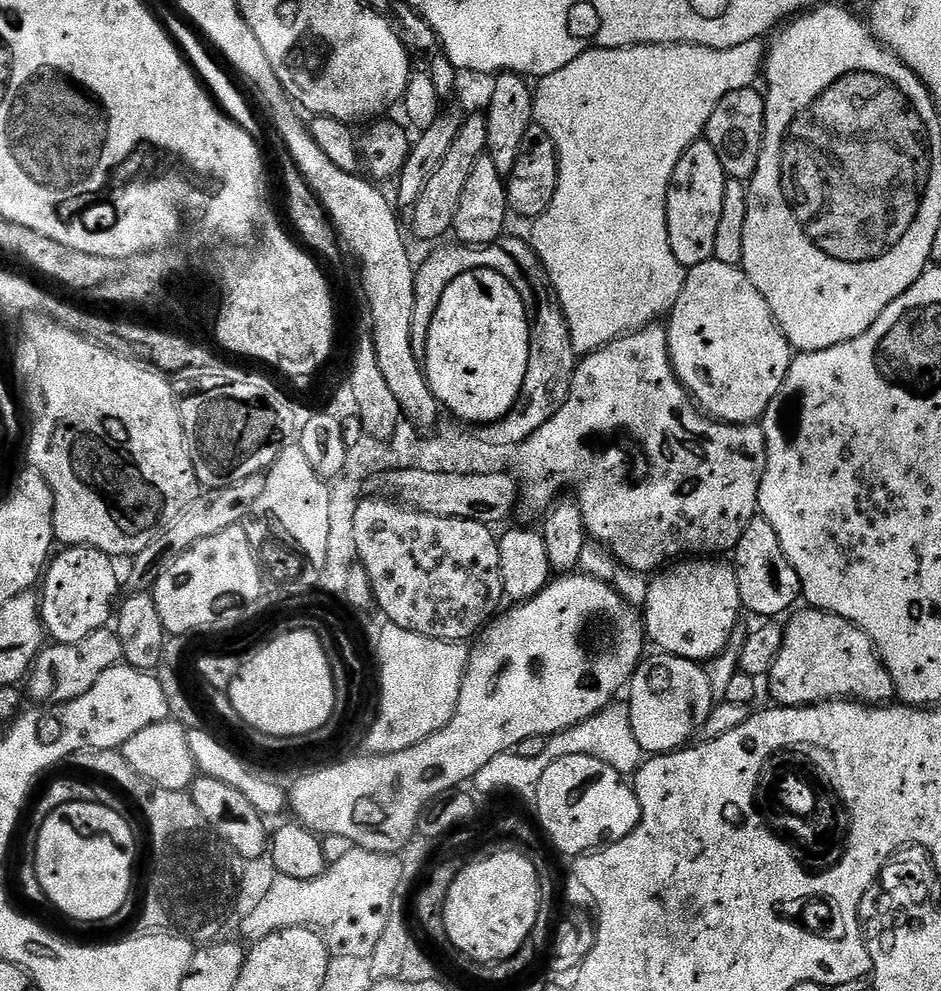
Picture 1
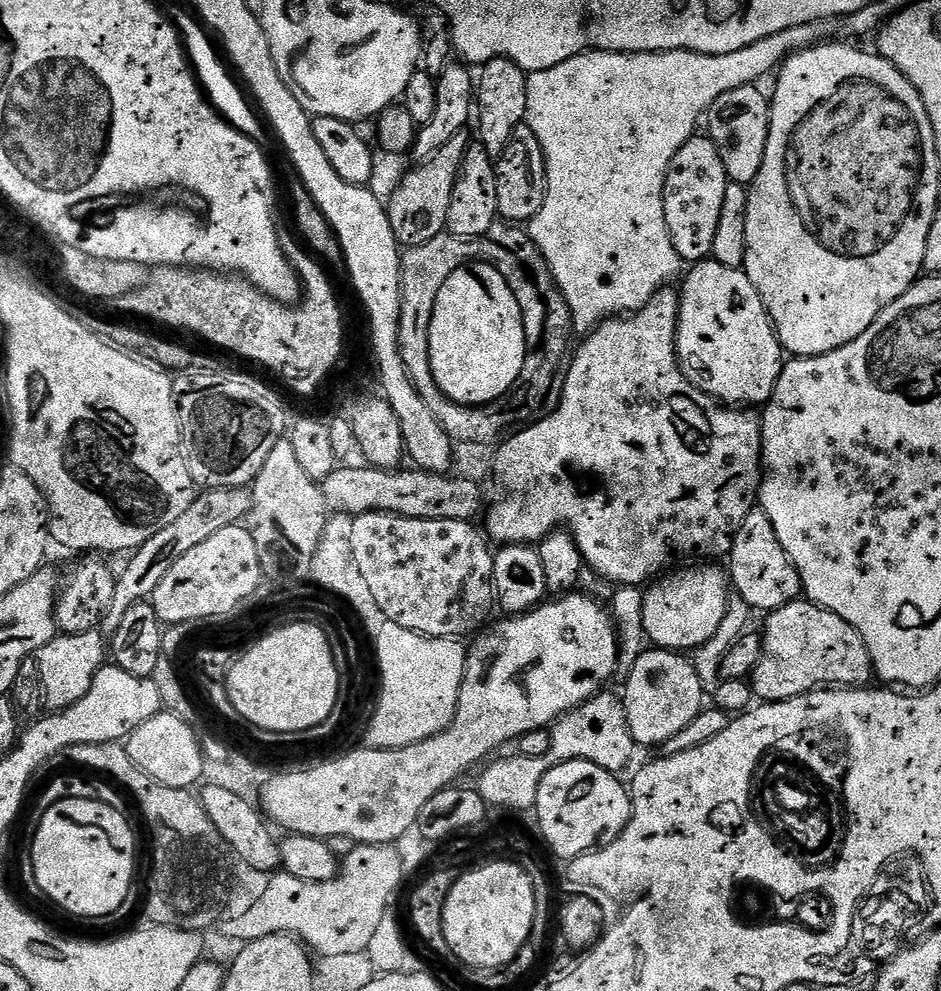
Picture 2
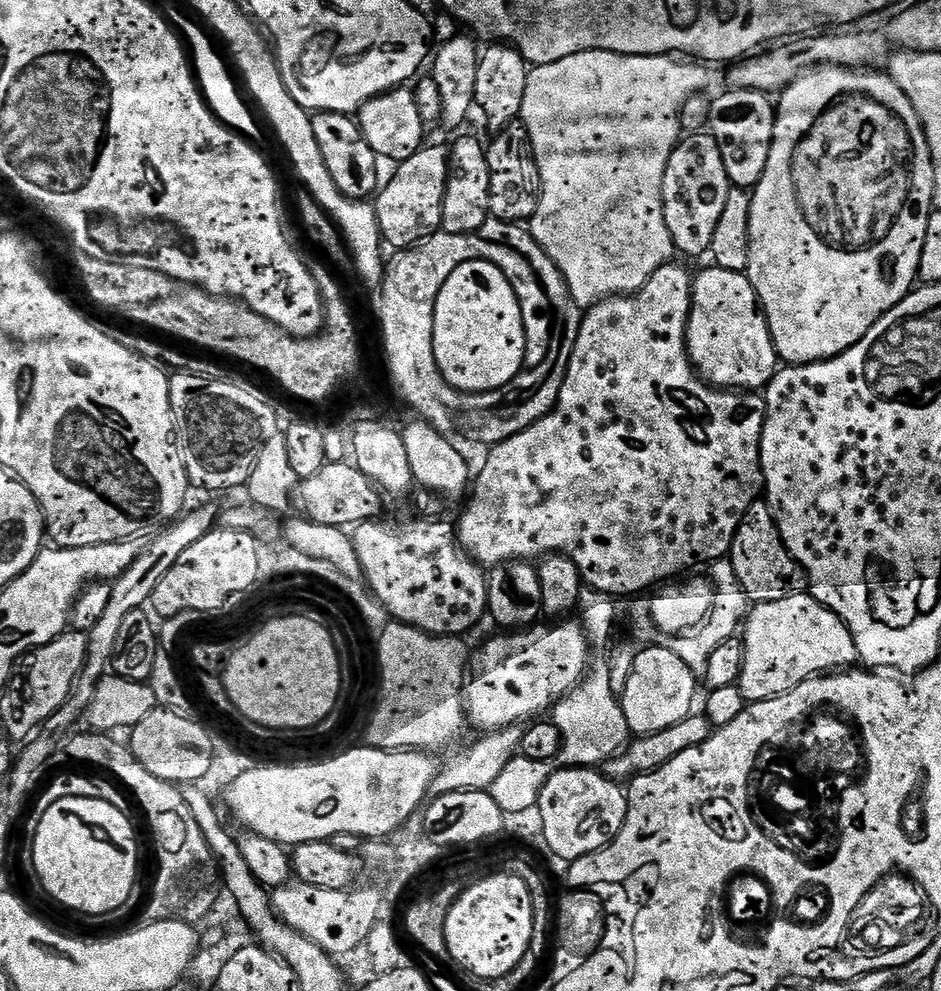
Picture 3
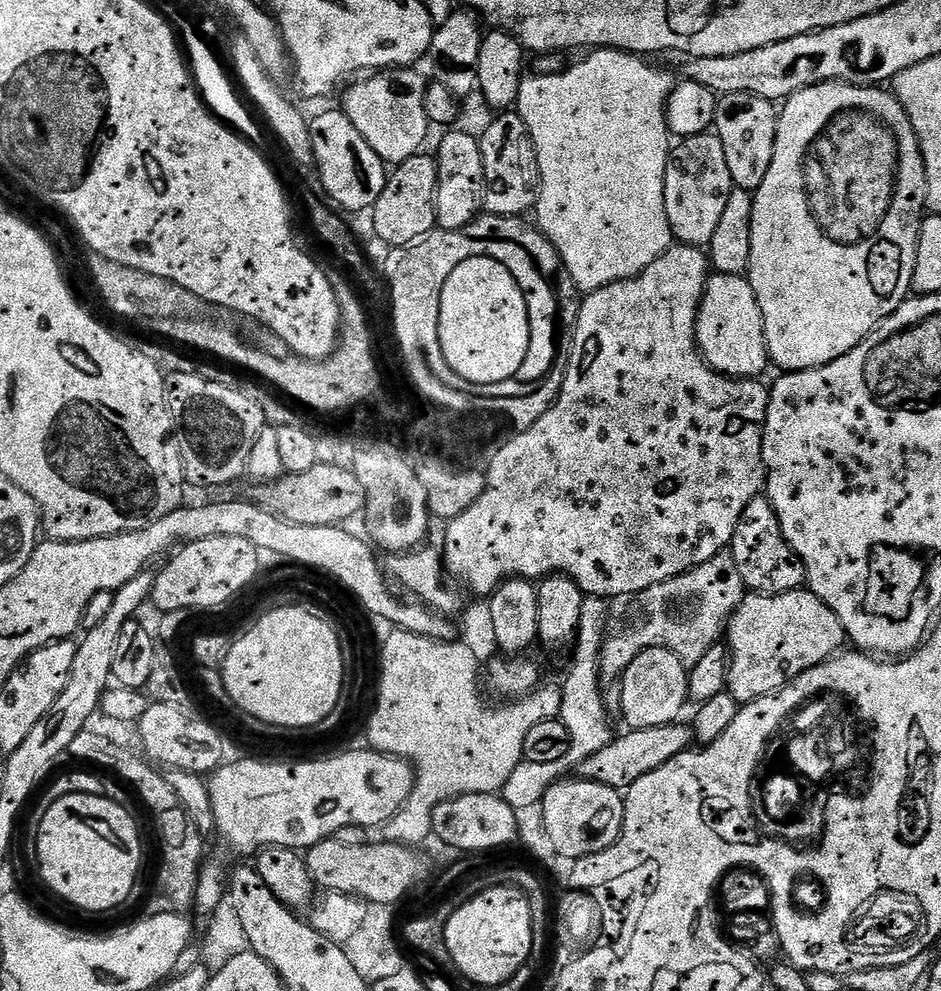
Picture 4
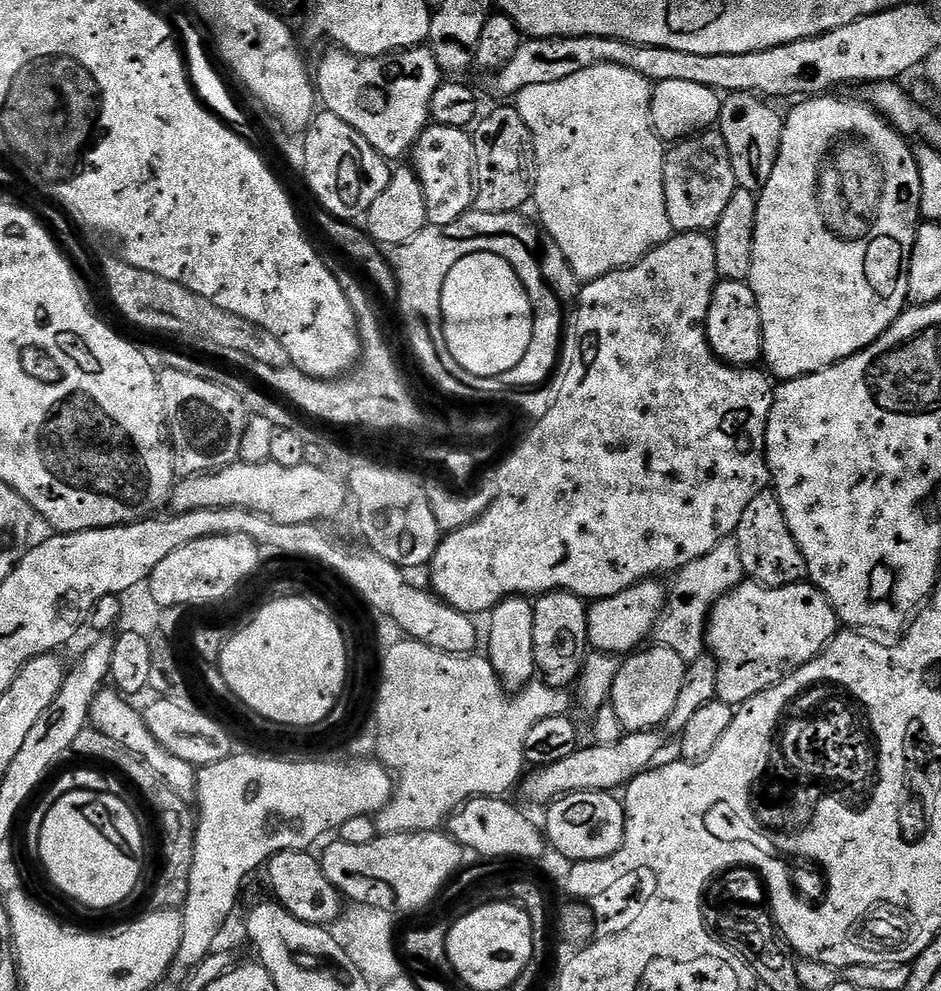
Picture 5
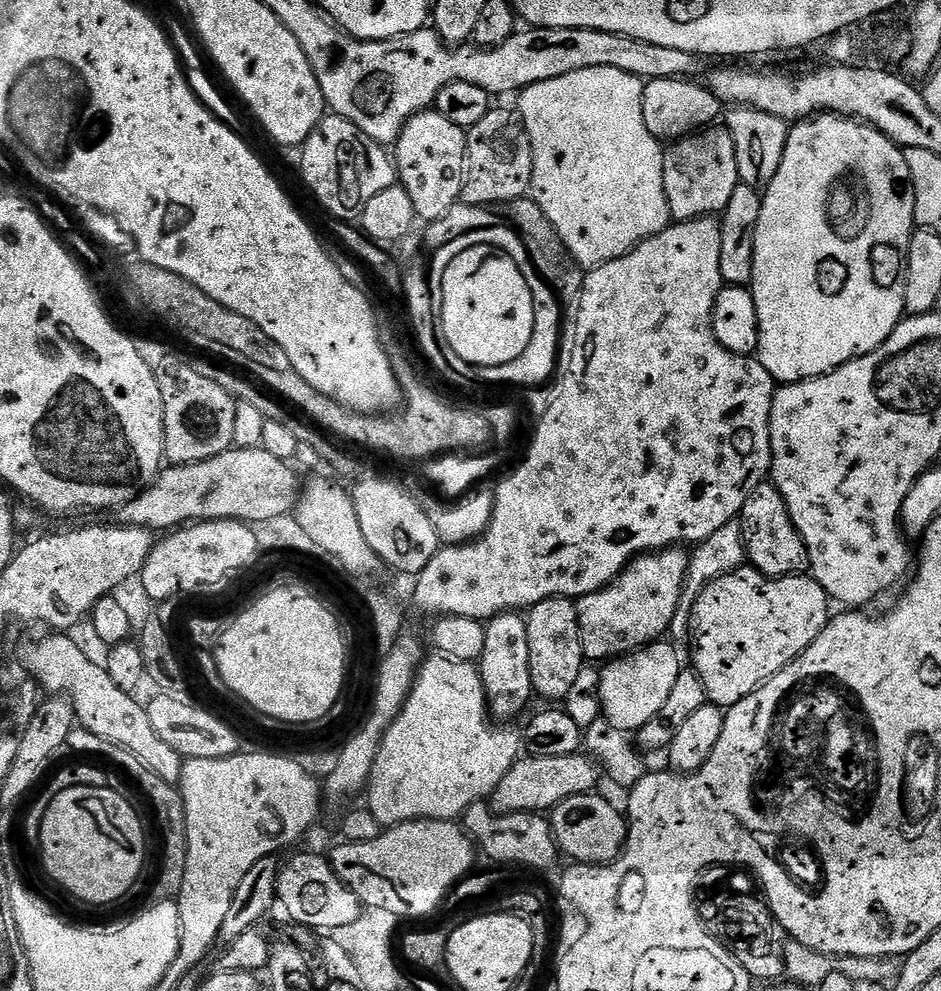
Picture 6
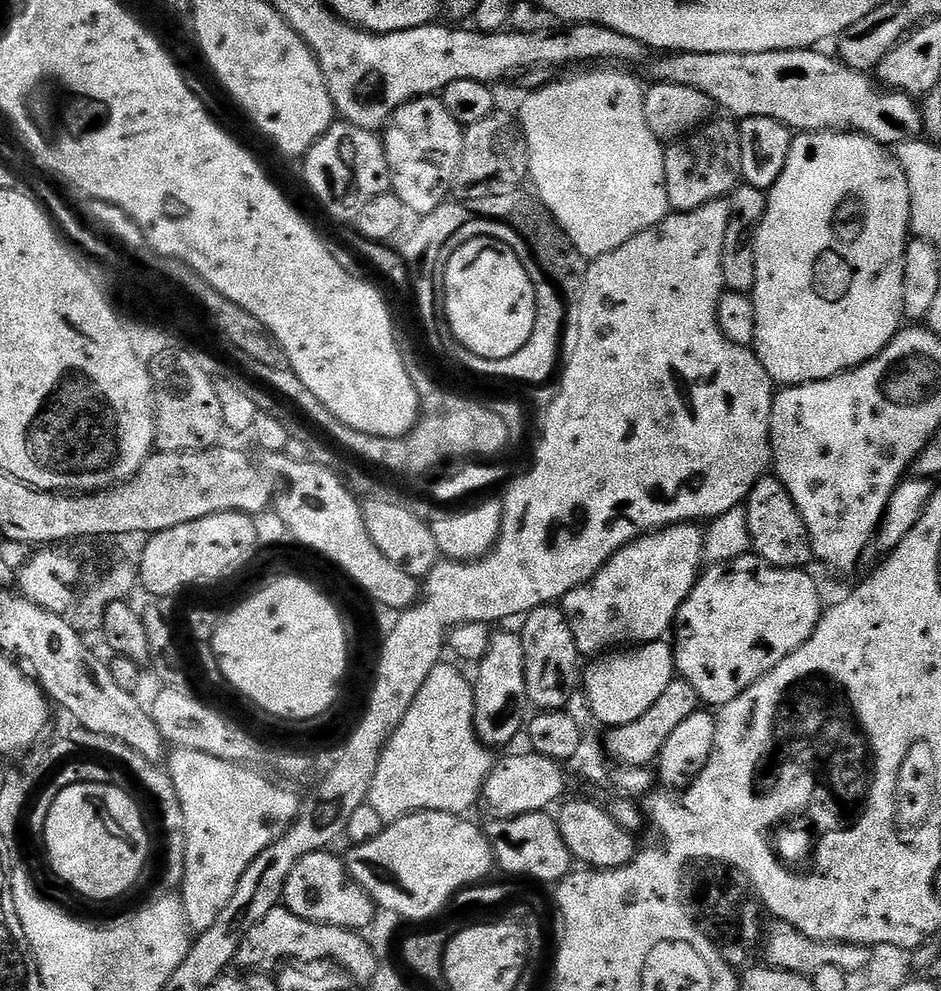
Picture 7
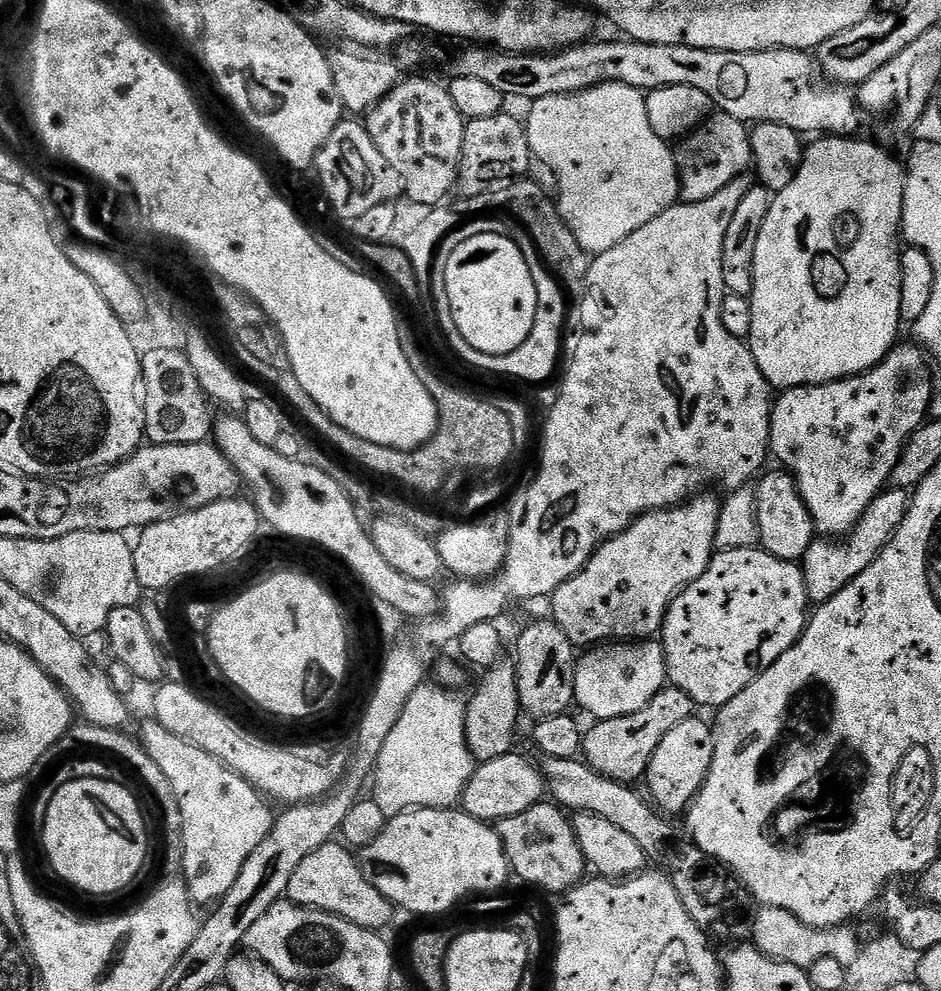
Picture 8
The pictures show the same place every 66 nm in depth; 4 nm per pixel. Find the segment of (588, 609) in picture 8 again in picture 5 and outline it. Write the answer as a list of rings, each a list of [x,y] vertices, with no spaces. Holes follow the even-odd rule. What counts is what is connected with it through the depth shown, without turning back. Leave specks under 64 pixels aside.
[[[659,579],[644,580],[641,584],[630,586],[605,600],[597,600],[588,610],[588,643],[597,652],[611,652],[613,654],[631,654],[645,643],[644,639],[653,635],[656,623],[660,621],[665,608],[668,607],[668,588],[660,585]]]

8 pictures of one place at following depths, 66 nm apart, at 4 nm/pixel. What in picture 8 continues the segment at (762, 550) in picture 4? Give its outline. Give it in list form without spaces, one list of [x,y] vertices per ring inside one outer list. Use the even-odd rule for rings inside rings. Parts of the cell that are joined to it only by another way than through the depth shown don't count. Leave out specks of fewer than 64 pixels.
[[[765,471],[755,485],[756,517],[758,518],[759,547],[779,560],[803,561],[806,550],[817,539],[816,523],[798,490],[796,480],[787,471]]]

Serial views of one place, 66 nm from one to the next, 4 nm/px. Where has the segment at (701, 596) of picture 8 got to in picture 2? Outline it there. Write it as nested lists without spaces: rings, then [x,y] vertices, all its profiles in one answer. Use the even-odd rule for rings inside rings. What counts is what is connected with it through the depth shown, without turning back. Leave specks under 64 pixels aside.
[[[801,598],[791,600],[786,606],[767,613],[765,620],[768,621],[764,624],[764,632],[762,631],[764,652],[750,677],[757,701],[789,700],[825,686],[868,686],[873,683],[872,659],[866,650],[866,642],[862,642],[858,630],[838,618],[838,614],[818,607],[807,598]]]

